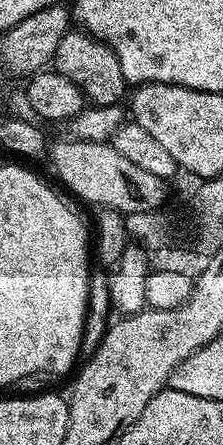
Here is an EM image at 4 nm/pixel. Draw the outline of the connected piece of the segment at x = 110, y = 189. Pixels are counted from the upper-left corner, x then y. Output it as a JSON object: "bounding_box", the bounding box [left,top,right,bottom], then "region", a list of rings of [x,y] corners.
{"bounding_box":[46,137,169,215],"region":[[[63,137],[56,144],[49,146],[46,159],[52,162],[58,178],[64,182],[68,191],[73,191],[84,203],[93,203],[96,209],[112,207],[121,215],[143,211],[159,211],[168,199],[169,180],[154,177],[147,169],[133,165],[129,159],[122,157],[111,142],[82,141],[71,137]]]}

